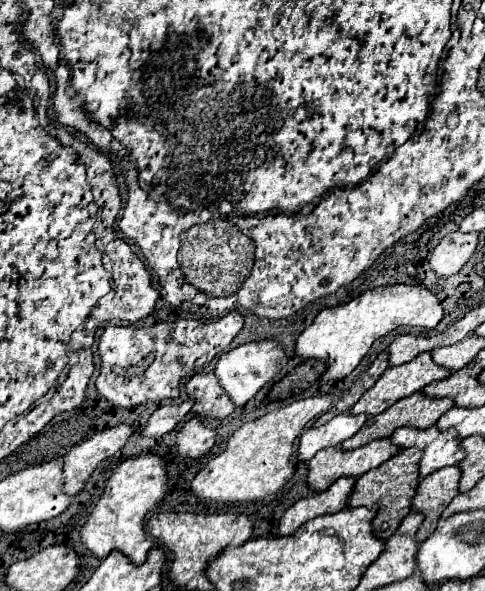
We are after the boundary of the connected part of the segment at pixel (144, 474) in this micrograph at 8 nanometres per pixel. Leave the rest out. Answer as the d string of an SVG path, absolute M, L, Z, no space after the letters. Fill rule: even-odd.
M146 454L116 464L106 480L104 492L92 508L92 514L80 528L80 542L100 560L104 560L112 550L118 550L128 556L132 564L140 566L146 560L146 552L152 548L152 538L144 530L144 518L148 510L164 498L164 492L166 468L160 456Z

